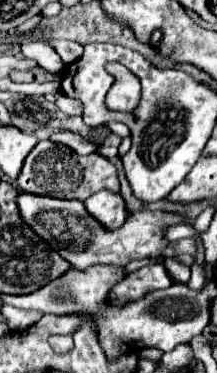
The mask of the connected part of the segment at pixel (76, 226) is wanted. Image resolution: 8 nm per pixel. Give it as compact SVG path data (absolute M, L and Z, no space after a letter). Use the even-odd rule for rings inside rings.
M32 193L18 195L18 211L22 221L34 229L54 251L58 251L72 267L86 269L90 265L128 265L134 259L158 257L162 247L166 247L164 229L168 225L184 223L180 217L160 211L138 211L128 215L126 223L116 231L106 231L94 217L88 215L82 201L64 201L54 197L42 197ZM146 219L160 219L160 221L146 221Z

